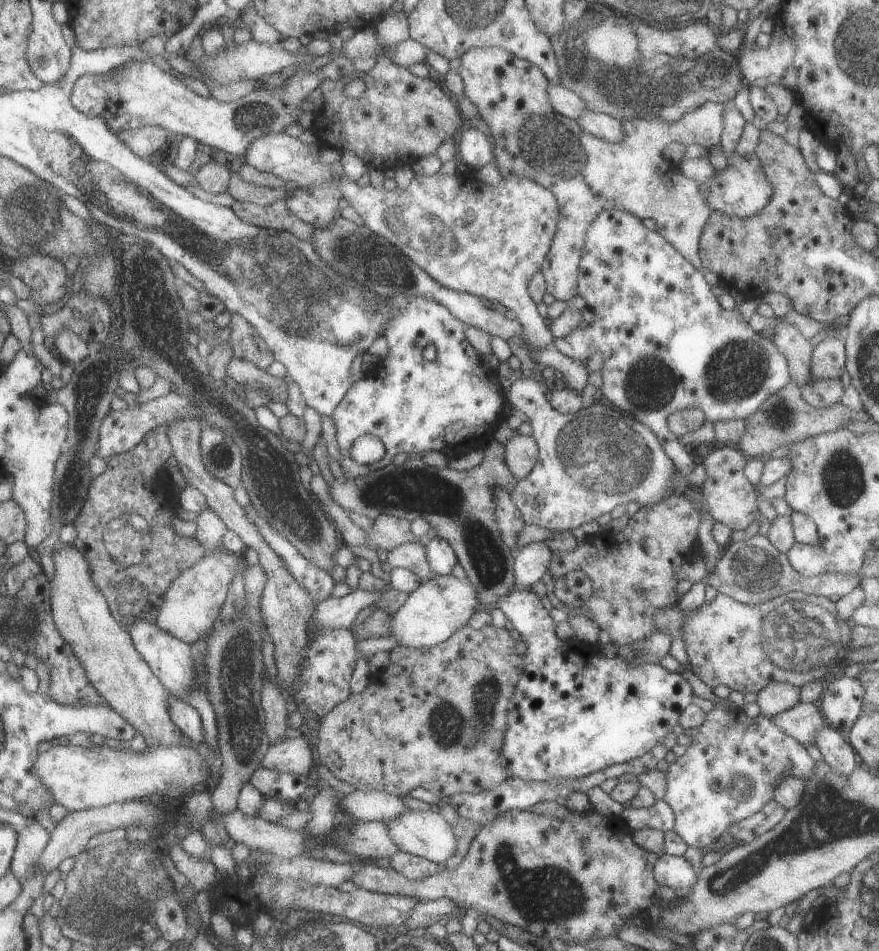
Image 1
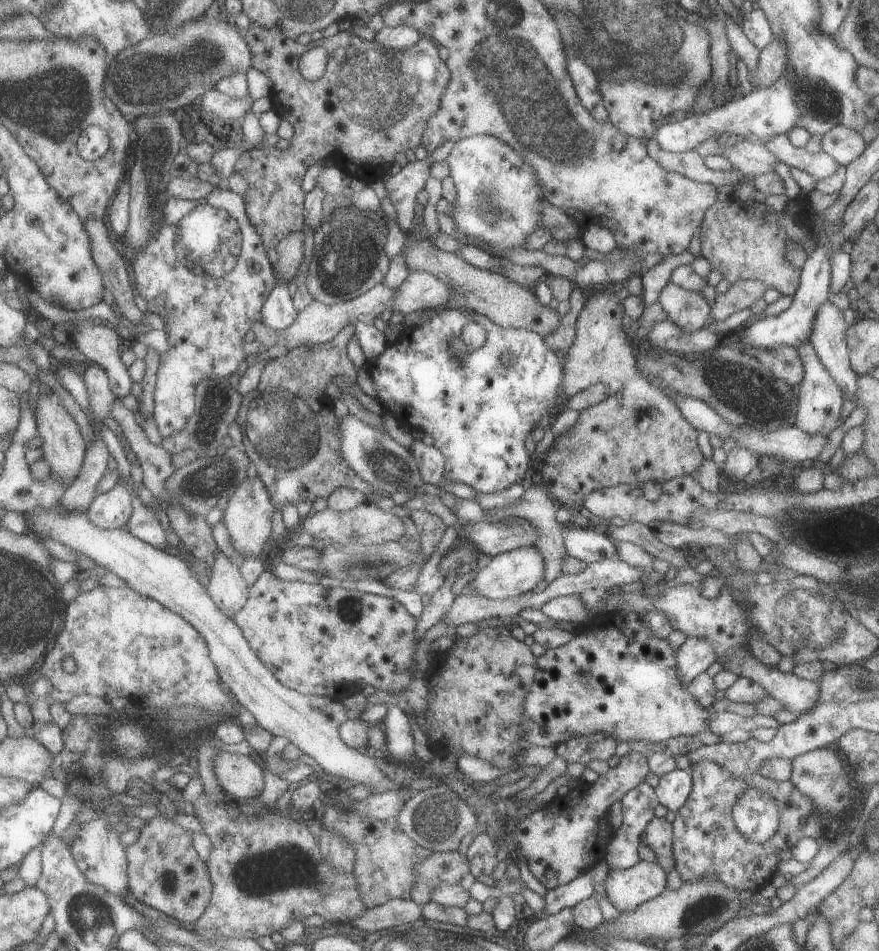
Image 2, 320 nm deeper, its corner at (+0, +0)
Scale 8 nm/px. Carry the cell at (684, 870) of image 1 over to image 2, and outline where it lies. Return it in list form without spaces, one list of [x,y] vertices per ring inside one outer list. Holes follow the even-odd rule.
[[[639,861],[631,868],[609,869],[604,878],[608,900],[619,912],[632,912],[667,888],[667,869],[658,862]]]

